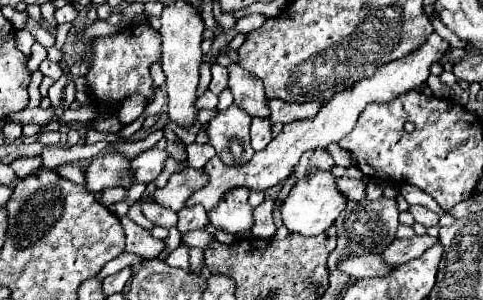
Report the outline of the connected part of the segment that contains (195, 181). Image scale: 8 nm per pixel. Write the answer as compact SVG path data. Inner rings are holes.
M186 167L184 171L174 173L164 187L156 189L152 193L152 201L166 209L180 211L184 207L184 201L192 195L192 189L200 189L200 185L204 185L204 181L206 181L204 171Z

